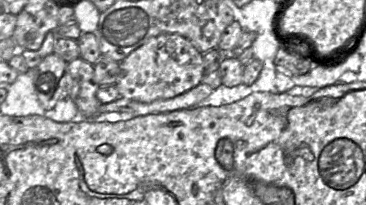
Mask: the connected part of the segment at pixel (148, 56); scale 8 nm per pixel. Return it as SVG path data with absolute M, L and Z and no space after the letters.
M160 34L132 51L119 62L120 73L115 83L120 97L142 103L170 99L197 86L204 76L203 54L186 38L179 34Z

